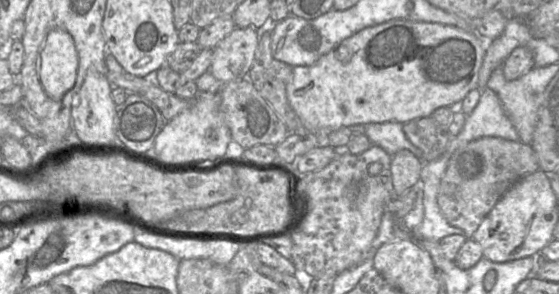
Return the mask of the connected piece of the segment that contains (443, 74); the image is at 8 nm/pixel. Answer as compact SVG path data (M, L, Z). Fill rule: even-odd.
M390 20L360 30L311 66L293 67L292 79L286 88L287 99L307 132L330 132L370 123L405 124L432 116L439 107L458 108L471 90L479 88L479 73L490 42L446 24Z

